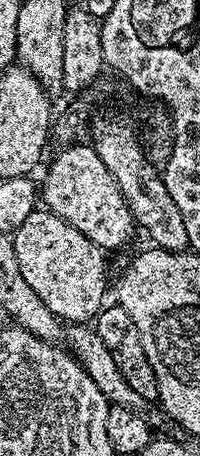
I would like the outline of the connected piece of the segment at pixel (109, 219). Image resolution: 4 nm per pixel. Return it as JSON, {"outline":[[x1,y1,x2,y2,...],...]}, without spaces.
{"outline":[[92,145,83,146,62,147,56,152,58,155,50,161,49,168,47,168,48,163,44,168,44,171,46,170,45,180,40,180,39,195,44,206,53,214,58,215,63,221,75,225,75,229,79,229,79,233,83,233,83,237,87,237,96,247,112,253,116,247,123,246,132,237,133,231,135,232,133,214,115,177,111,177,111,169,107,169,107,165,103,165,103,157,99,157,99,153]]}

